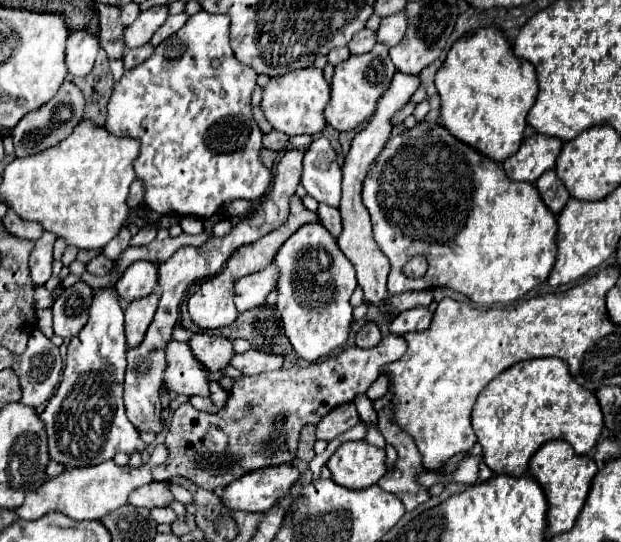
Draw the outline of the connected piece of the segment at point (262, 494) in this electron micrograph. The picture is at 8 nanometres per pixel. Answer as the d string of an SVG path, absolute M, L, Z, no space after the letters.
M292 464L260 468L228 484L222 492L222 502L230 510L268 512L290 492L300 476L302 472Z

